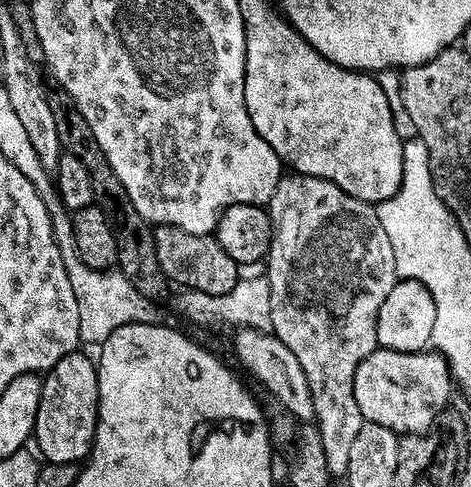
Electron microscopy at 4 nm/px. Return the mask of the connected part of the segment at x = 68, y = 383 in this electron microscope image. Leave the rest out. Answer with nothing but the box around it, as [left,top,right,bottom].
[33,349,99,464]

